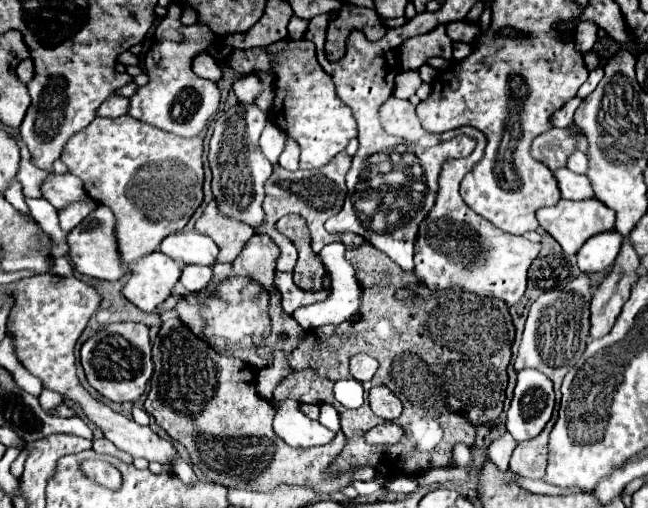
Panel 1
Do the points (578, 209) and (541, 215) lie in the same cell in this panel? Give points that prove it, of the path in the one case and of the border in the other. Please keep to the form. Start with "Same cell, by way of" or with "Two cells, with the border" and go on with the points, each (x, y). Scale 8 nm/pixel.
Same cell, by way of (560, 208)

